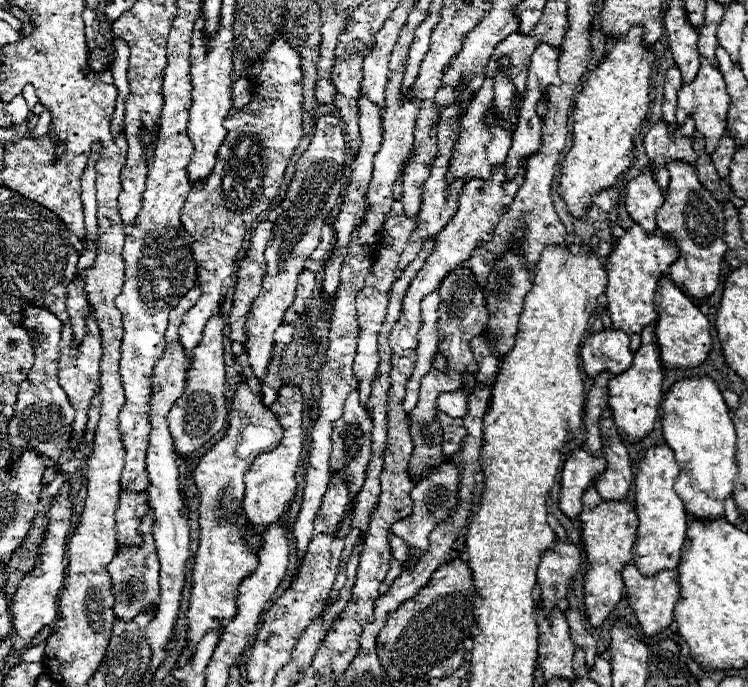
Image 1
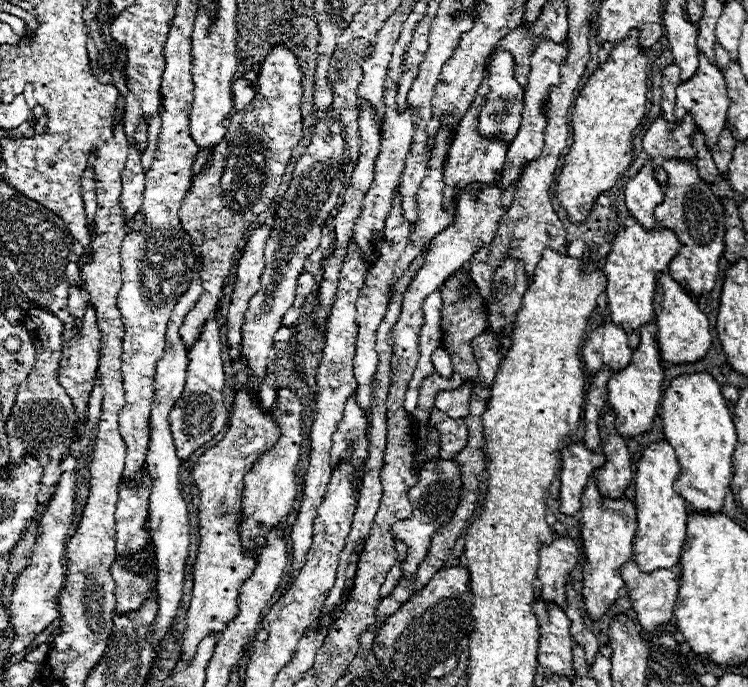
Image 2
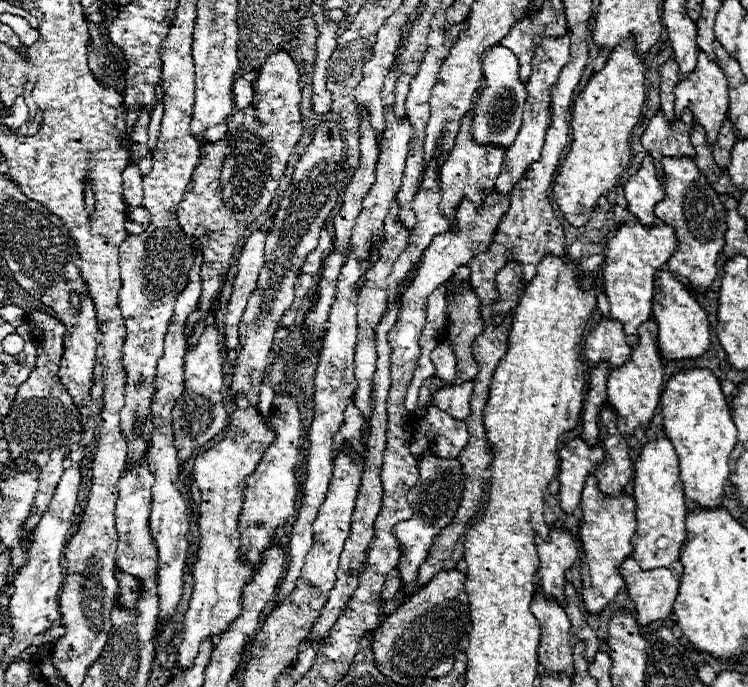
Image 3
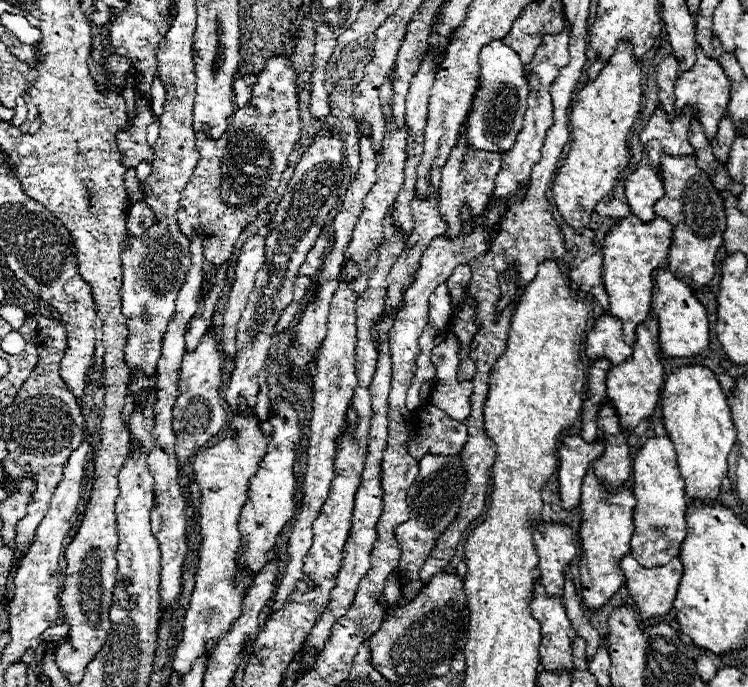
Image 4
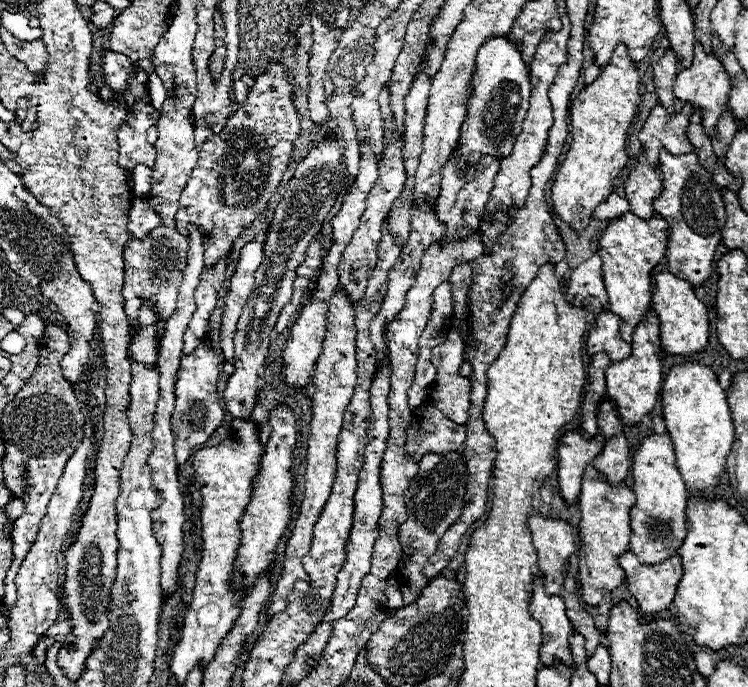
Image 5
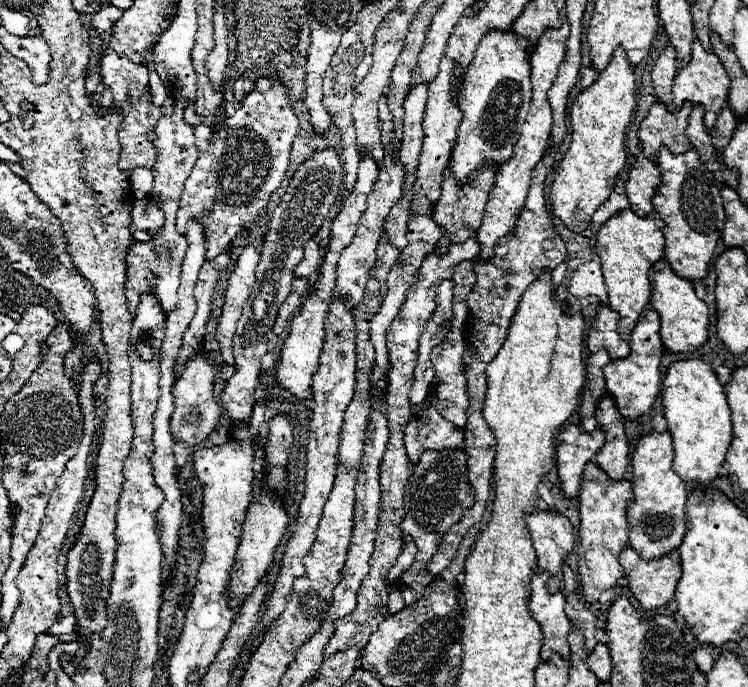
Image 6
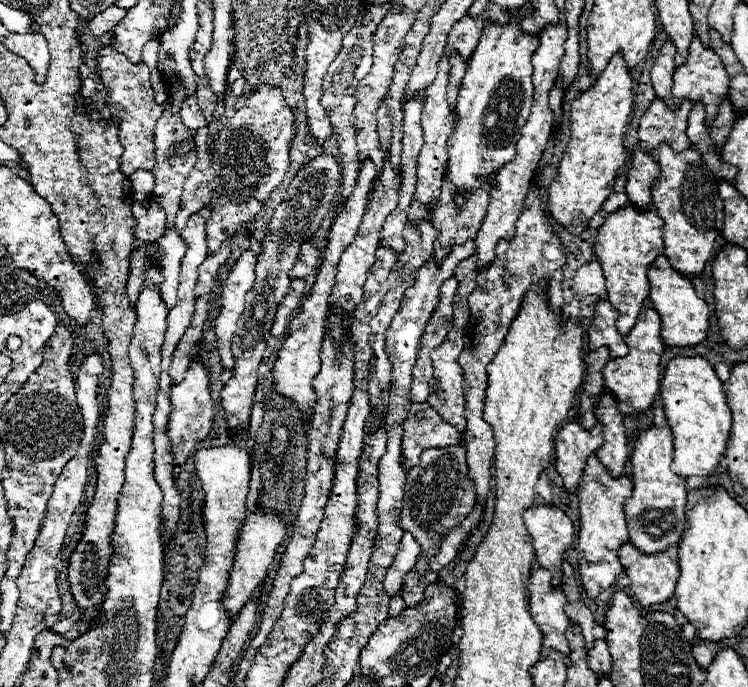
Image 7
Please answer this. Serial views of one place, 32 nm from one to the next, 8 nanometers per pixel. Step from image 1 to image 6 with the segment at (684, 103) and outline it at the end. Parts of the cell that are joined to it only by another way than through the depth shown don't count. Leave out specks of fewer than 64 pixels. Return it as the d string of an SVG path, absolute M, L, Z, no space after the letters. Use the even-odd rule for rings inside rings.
M696 40L692 44L692 60L686 68L682 68L676 76L674 76L674 110L682 108L684 102L692 102L692 104L702 104L704 108L704 124L706 130L710 132L716 124L716 118L720 114L720 110L726 106L728 102L728 92L730 92L730 78L722 66L722 62L718 60L718 56L714 56L712 52L706 52L702 48L702 44Z

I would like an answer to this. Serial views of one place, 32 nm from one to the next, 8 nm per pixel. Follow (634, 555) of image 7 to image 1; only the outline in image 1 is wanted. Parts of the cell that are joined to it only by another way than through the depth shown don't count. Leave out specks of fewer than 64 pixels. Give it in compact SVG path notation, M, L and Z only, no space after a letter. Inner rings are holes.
M628 564L622 570L622 580L626 586L626 594L628 594L628 602L630 608L636 614L636 620L640 622L640 628L646 636L654 638L660 632L664 632L672 622L674 622L674 604L680 598L680 588L678 588L678 568L676 570L664 570L658 572L656 576L644 578L638 568L634 564Z

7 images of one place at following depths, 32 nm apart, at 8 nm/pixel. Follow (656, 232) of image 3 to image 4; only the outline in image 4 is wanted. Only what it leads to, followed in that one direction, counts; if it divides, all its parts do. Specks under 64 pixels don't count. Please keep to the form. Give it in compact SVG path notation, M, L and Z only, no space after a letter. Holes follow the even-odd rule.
M636 216L620 220L602 242L602 278L604 290L610 300L610 314L614 314L624 324L624 340L632 346L636 340L636 326L646 320L652 304L652 272L668 260L672 246L672 226L666 220L652 220L644 224Z

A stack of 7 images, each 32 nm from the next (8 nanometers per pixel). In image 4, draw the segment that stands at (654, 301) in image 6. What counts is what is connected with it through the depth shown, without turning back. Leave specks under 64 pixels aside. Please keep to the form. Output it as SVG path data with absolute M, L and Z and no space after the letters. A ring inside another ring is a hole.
M654 270L654 294L652 294L652 312L660 324L660 348L668 358L692 358L702 354L710 346L710 326L706 318L704 306L696 300L692 288L678 278L674 278L668 270Z

